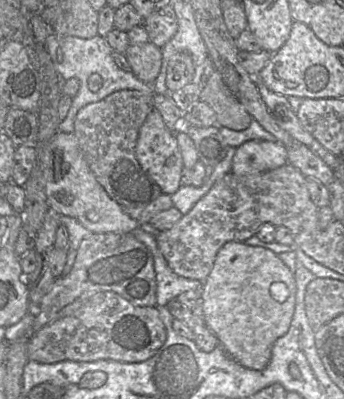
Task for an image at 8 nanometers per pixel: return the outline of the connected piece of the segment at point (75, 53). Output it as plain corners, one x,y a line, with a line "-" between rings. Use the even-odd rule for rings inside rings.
52,33
46,38
45,48
51,57
55,69
65,80
77,78
80,81
80,88
72,99
70,110
66,118
59,125
59,130
62,132
74,133
74,122
78,111
84,106
98,102
116,91
138,90
148,95
155,95
152,84
147,84
138,79
132,71
124,71
117,66
113,58
114,50
103,36
96,35
90,39
83,39
74,36
60,37
-
58,49
61,49
63,52
63,60
61,62
57,59
-
92,74
99,74
103,79
102,87
97,92
90,91
88,87
88,79

